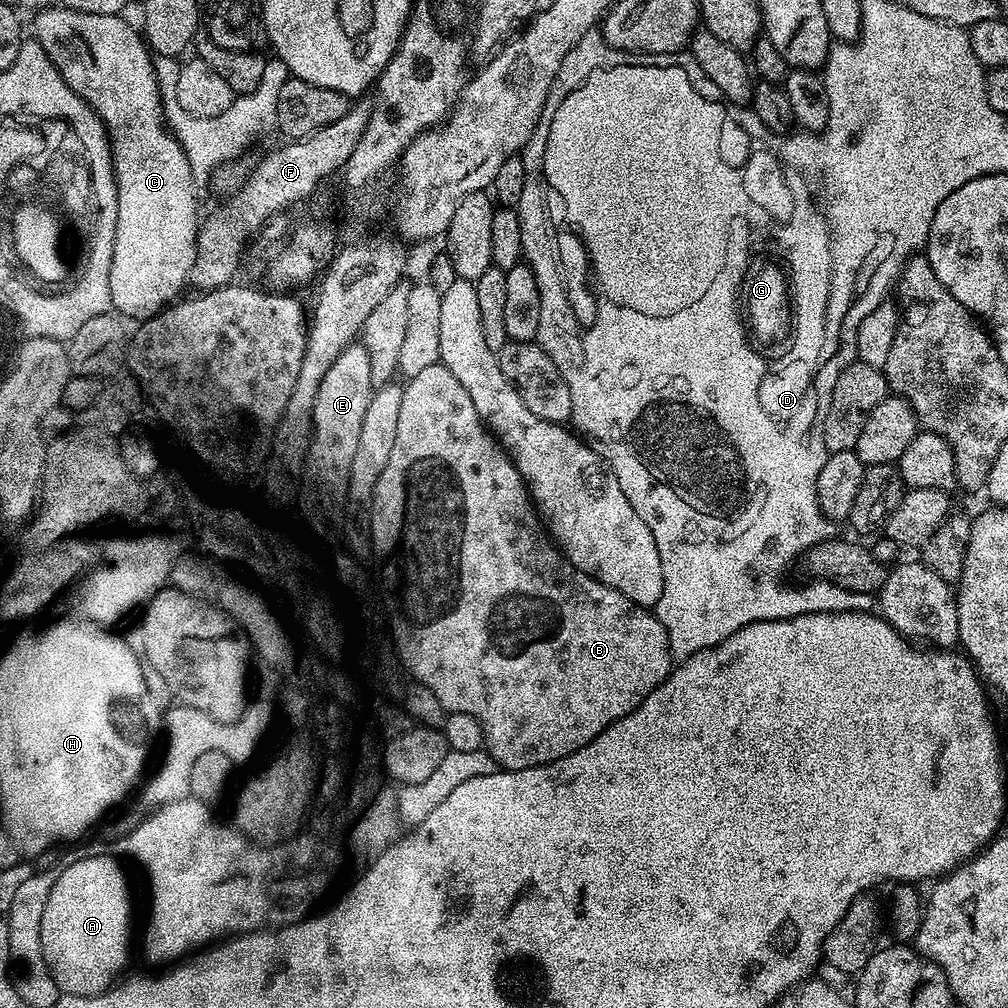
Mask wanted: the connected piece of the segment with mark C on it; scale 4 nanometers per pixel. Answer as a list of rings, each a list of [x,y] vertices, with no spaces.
[[[53,6],[39,9],[39,11],[35,13],[35,16],[35,43],[44,47],[46,54],[50,58],[50,62],[54,62],[54,66],[60,71],[64,81],[66,81],[70,88],[79,94],[92,109],[94,109],[96,115],[100,117],[101,122],[104,123],[105,128],[107,128],[108,140],[112,144],[112,165],[116,171],[116,185],[118,186],[118,230],[114,238],[114,262],[110,266],[110,298],[112,299],[112,308],[115,309],[121,317],[127,318],[129,321],[131,321],[130,319],[136,320],[135,322],[149,320],[151,316],[156,316],[164,311],[165,308],[169,307],[169,305],[181,295],[181,293],[179,294],[180,290],[183,287],[185,288],[188,281],[190,266],[194,266],[196,239],[200,233],[200,225],[202,223],[200,200],[196,197],[198,185],[192,173],[190,162],[184,153],[184,147],[176,140],[176,133],[168,127],[164,119],[164,102],[160,99],[160,87],[158,86],[158,78],[156,77],[156,65],[153,57],[150,55],[150,48],[143,35],[141,35],[137,29],[135,32],[135,30],[123,20],[125,17],[120,14],[115,16],[90,14],[89,12],[74,10],[73,8]]]

